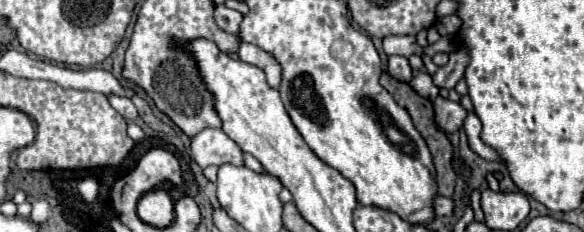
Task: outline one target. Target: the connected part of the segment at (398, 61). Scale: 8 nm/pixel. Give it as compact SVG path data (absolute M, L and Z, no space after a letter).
M390 56L388 72L400 82L409 83L413 78L413 70L408 64L408 58L404 58L404 56Z

